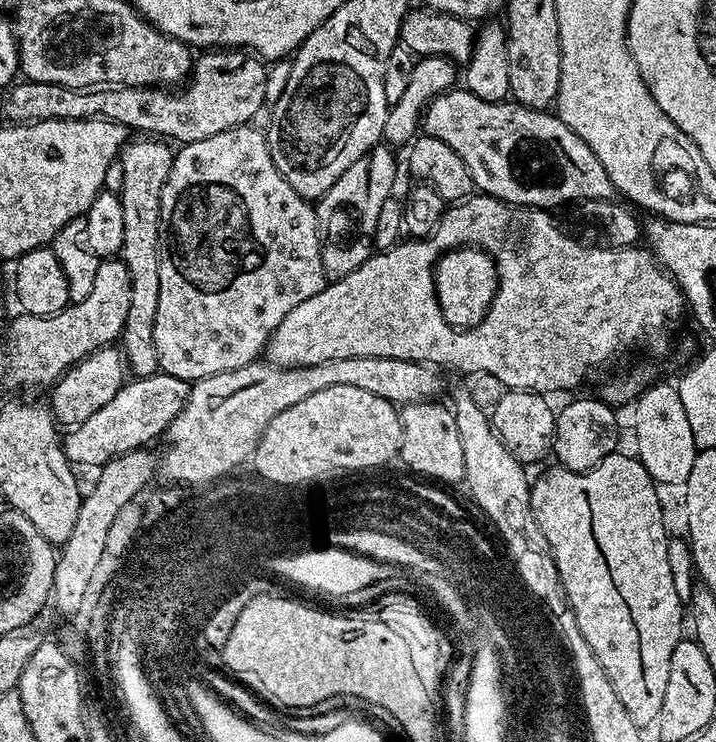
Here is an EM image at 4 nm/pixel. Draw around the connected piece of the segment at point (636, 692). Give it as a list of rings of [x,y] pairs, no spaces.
[[[617,450],[611,456],[602,458],[598,466],[594,466],[585,472],[572,472],[569,468],[552,466],[549,472],[544,472],[540,477],[531,481],[532,511],[536,513],[536,521],[546,534],[546,542],[550,542],[552,557],[557,564],[560,581],[563,584],[564,593],[568,604],[573,610],[574,618],[577,619],[578,630],[590,646],[590,650],[596,655],[598,662],[609,676],[618,698],[628,715],[629,721],[641,726],[655,725],[662,710],[662,697],[666,694],[666,681],[670,679],[670,654],[674,654],[674,646],[682,639],[680,627],[686,624],[686,608],[678,598],[674,590],[673,575],[670,574],[669,559],[667,558],[667,544],[670,532],[664,529],[664,508],[660,505],[658,485],[651,474],[646,470],[640,459],[635,455],[623,456],[623,451]]]

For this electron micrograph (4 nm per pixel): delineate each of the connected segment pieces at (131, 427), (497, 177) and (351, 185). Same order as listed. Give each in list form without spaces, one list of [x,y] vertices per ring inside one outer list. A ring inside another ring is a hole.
[[[159,370],[152,376],[129,379],[118,390],[118,394],[114,394],[114,398],[110,402],[106,402],[106,406],[102,406],[102,410],[90,414],[90,418],[86,418],[86,422],[77,424],[71,430],[63,433],[62,443],[66,458],[73,466],[85,464],[86,467],[96,470],[109,463],[116,456],[121,456],[127,452],[135,452],[151,445],[148,443],[151,440],[158,439],[159,436],[161,439],[167,433],[170,422],[174,422],[174,418],[178,418],[178,414],[188,397],[189,387],[189,381],[174,378],[170,374]]]
[[[467,90],[456,91],[446,91],[441,96],[435,96],[428,103],[428,107],[422,113],[422,128],[427,135],[446,142],[446,146],[450,146],[450,150],[454,150],[454,154],[458,154],[458,158],[462,158],[462,162],[466,162],[466,170],[470,170],[470,178],[473,185],[483,195],[493,196],[499,200],[506,201],[508,204],[515,204],[525,208],[542,208],[545,210],[555,209],[555,204],[568,204],[571,200],[577,200],[577,202],[585,200],[612,200],[617,195],[616,188],[606,174],[606,166],[602,166],[602,162],[598,162],[598,154],[594,154],[594,150],[590,150],[590,146],[586,146],[586,142],[582,142],[582,138],[578,138],[578,134],[574,134],[574,130],[570,130],[570,126],[566,126],[566,122],[562,122],[559,116],[548,110],[527,108],[515,102],[505,102],[503,100],[486,102],[482,98],[470,94]]]
[[[388,146],[371,148],[342,174],[342,178],[338,178],[338,182],[334,182],[334,186],[330,186],[330,190],[326,190],[324,196],[319,197],[315,210],[316,221],[320,224],[320,253],[325,277],[341,280],[373,255],[374,226],[378,226],[382,202],[393,195],[392,187],[396,184],[396,156],[391,151],[395,152]]]

